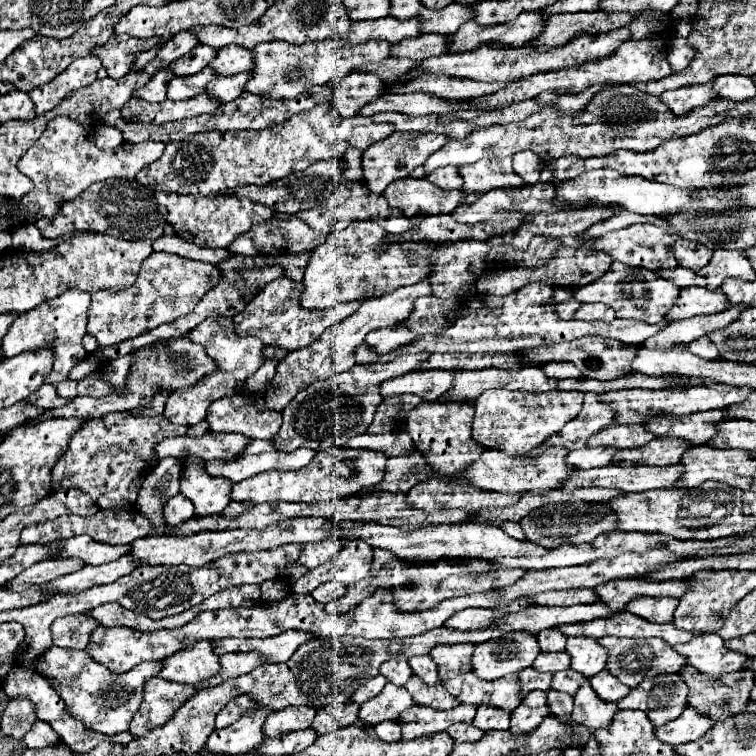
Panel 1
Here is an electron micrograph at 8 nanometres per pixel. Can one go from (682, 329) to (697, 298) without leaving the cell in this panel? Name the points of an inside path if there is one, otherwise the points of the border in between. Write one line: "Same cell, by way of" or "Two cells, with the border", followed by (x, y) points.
Two cells, with the border (670, 321), (684, 320), (698, 315), (713, 315), (717, 314), (717, 312), (722, 312), (723, 310), (730, 308), (731, 306)

